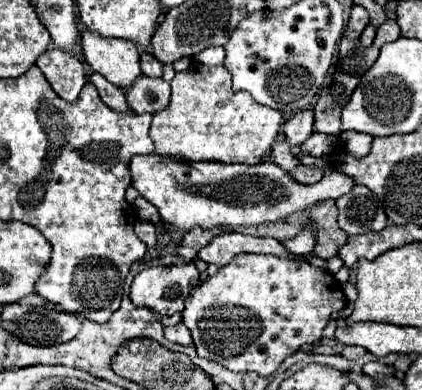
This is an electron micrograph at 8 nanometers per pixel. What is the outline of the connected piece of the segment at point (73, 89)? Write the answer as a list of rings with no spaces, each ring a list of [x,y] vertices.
[[[59,48],[45,50],[37,62],[35,62],[45,78],[49,80],[51,88],[67,102],[77,100],[85,80],[85,68],[83,64],[69,52],[63,52]]]

